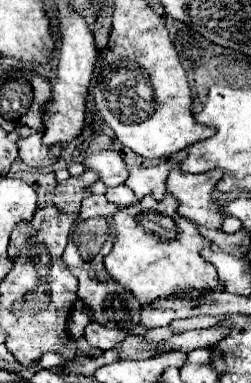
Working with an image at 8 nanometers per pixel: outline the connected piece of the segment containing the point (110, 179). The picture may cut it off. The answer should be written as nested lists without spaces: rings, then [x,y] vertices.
[[[98,152],[82,162],[86,168],[94,168],[106,186],[120,186],[128,178],[128,168],[118,152]]]

